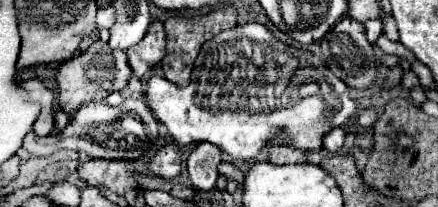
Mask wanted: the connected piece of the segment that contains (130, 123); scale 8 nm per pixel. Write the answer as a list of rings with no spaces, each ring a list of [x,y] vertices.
[[[128,98],[120,106],[108,106],[106,102],[88,102],[80,106],[74,118],[58,134],[40,138],[34,132],[28,132],[24,138],[22,150],[32,156],[50,156],[60,148],[84,152],[90,158],[104,160],[138,160],[152,156],[158,140],[158,120],[146,108],[142,100]]]

